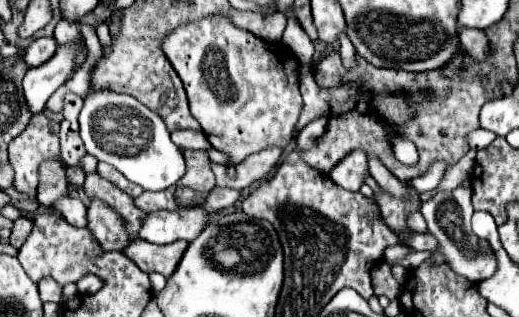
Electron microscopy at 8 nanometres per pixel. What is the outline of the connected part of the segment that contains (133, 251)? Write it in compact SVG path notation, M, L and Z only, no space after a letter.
M136 238L130 242L130 246L124 250L128 258L132 258L144 272L160 272L164 278L170 278L180 264L180 258L184 256L184 250L188 248L188 242L178 240L166 246L144 242L142 238Z

